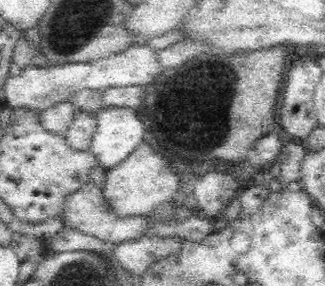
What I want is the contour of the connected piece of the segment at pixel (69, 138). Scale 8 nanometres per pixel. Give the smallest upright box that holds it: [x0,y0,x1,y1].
[62,110,96,153]

